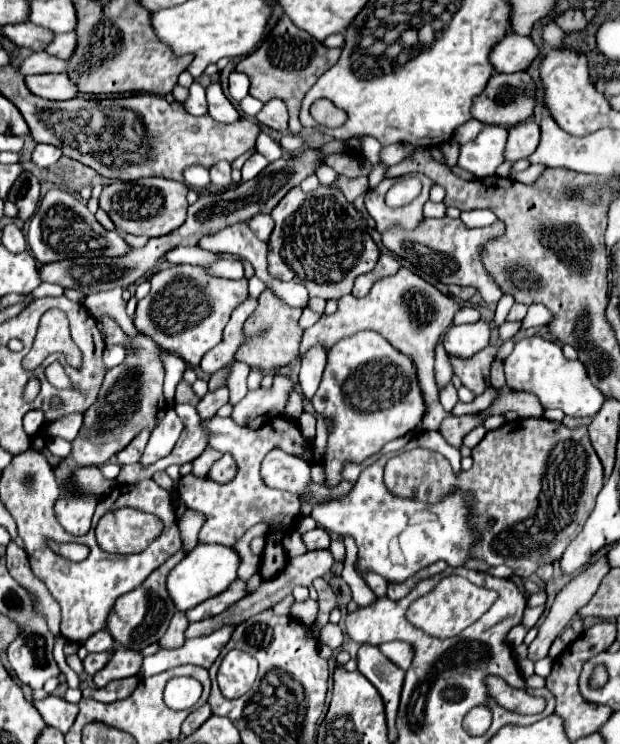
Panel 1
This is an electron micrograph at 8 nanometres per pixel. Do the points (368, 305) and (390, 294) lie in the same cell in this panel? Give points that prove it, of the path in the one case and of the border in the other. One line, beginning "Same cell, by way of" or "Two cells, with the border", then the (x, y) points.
Same cell, by way of (372, 305)

